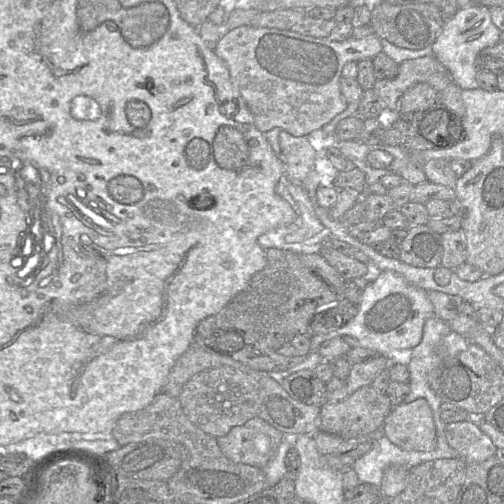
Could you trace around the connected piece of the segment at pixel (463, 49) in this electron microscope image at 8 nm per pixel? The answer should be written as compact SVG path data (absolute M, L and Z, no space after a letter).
M472 4L460 9L451 19L444 22L432 44L433 56L448 70L452 81L462 90L476 89L476 57L481 50L500 41L501 31L493 24L488 7Z

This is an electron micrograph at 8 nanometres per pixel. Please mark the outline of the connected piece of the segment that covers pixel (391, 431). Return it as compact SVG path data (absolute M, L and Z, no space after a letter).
M425 399L394 406L382 430L385 437L406 451L428 452L437 445L433 412Z

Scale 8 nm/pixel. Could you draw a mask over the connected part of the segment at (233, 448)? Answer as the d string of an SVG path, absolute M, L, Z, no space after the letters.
M256 416L216 439L231 461L263 469L276 455L283 432Z

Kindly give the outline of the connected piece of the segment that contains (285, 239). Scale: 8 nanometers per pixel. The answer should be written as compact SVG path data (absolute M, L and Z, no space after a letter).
M289 184L288 193L293 200L296 220L260 235L259 245L265 250L277 248L298 255L320 253L323 243L330 236L316 214L312 198L303 187L294 184Z

